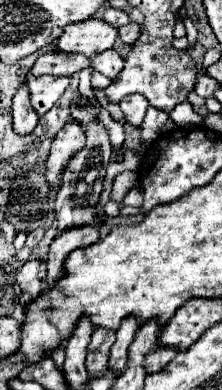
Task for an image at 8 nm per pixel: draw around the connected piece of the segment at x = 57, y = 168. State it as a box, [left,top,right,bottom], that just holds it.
[46,122,84,190]

